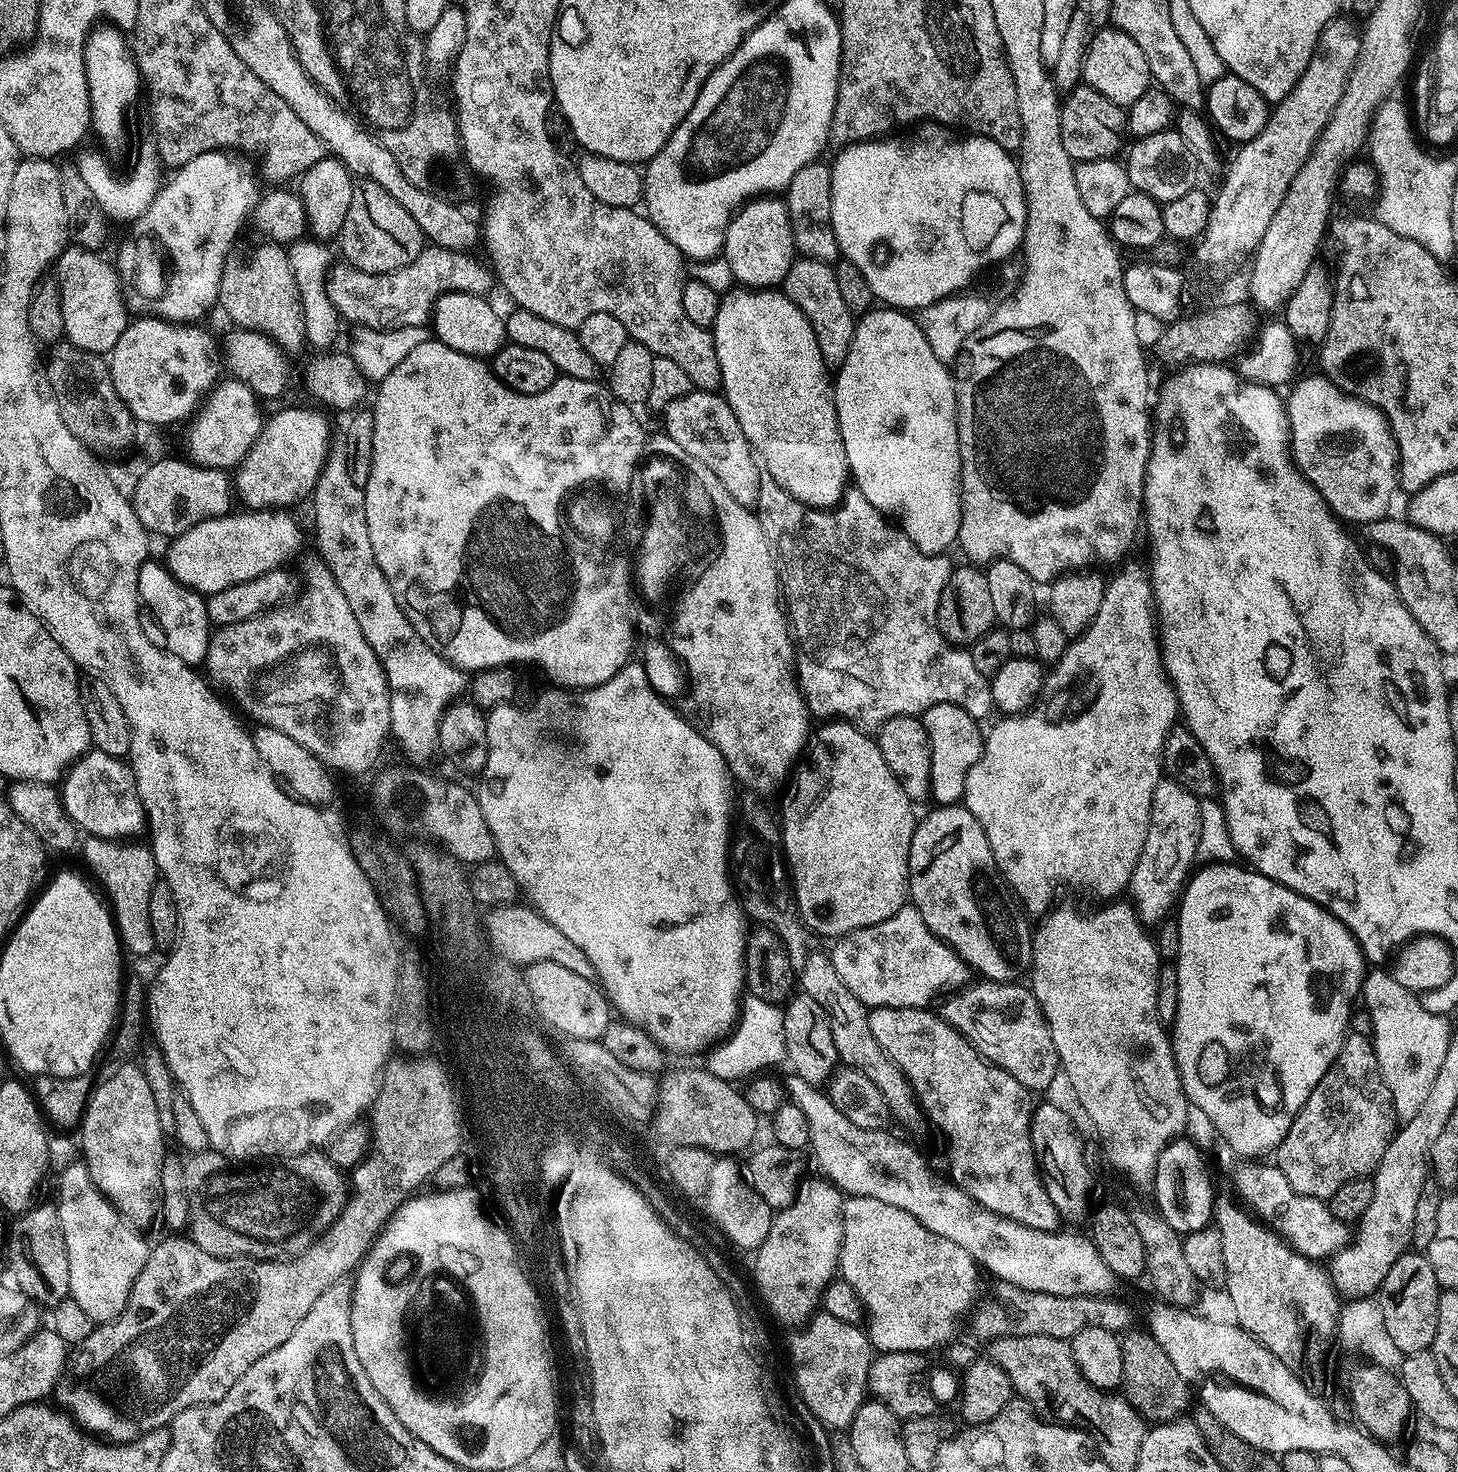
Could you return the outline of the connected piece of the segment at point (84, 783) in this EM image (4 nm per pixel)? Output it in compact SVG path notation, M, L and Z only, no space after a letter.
M97 750L85 752L63 777L62 799L64 809L77 829L89 836L120 840L139 837L136 835L145 831L146 817L136 789L136 779L131 767L121 757Z

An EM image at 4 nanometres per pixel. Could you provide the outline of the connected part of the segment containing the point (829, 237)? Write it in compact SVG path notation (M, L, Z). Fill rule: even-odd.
M824 162L802 166L802 170L798 170L798 174L794 174L794 178L788 184L786 203L797 253L806 260L835 265L836 261L841 259L841 254L832 225L831 167Z

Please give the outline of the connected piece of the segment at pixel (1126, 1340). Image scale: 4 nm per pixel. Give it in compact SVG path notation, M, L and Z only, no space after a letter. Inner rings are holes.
M1148 1330L1143 1332L1123 1333L1120 1349L1122 1350L1122 1374L1124 1383L1122 1395L1130 1402L1132 1409L1153 1425L1167 1424L1169 1420L1183 1417L1188 1408L1189 1381L1174 1370L1174 1365L1166 1356L1158 1342Z

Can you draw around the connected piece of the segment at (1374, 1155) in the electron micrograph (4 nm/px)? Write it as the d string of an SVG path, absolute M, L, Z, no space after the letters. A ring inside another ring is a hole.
M1349 1031L1338 1058L1334 1058L1322 1082L1314 1086L1286 1138L1275 1148L1274 1163L1286 1174L1286 1182L1295 1192L1327 1202L1346 1182L1375 1173L1397 1131L1396 1107L1380 1076L1373 1041Z

